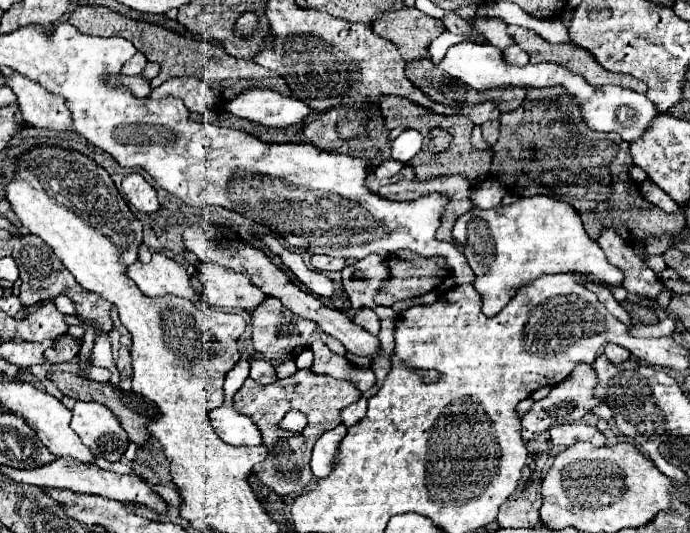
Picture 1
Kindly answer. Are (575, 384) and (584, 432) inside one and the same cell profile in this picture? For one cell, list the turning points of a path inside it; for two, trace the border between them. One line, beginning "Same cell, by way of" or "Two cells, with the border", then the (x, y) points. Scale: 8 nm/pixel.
Two cells, with the border (548, 431), (558, 425), (581, 421)

